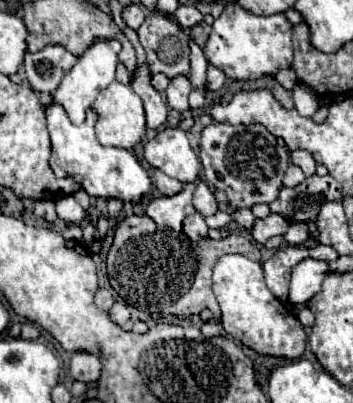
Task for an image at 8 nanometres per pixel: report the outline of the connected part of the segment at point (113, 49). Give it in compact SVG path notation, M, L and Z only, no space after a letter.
M97 37L89 45L89 49L81 57L77 57L75 67L65 75L61 85L55 89L53 99L57 99L57 103L63 105L63 109L67 111L67 115L73 123L83 123L85 121L85 111L93 105L99 91L103 87L107 87L111 81L115 81L115 69L119 65L119 51L121 51L121 43L117 39Z

